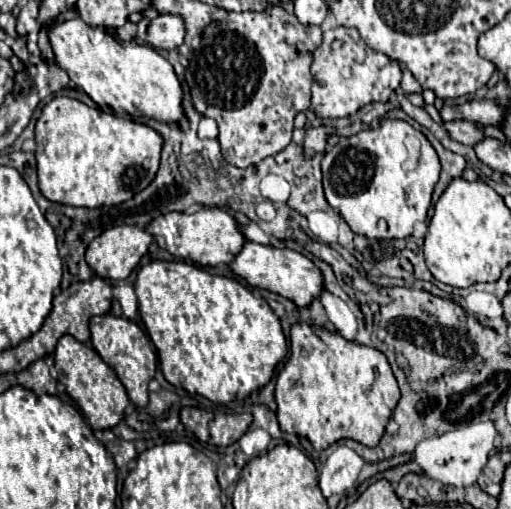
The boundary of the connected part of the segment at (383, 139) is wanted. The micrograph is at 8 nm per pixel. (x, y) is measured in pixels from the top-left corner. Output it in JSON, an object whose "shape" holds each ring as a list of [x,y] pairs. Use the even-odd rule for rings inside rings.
{"shape":[[[387,119],[381,123],[379,129],[367,129],[367,131],[359,131],[353,137],[343,137],[329,153],[323,155],[321,169],[323,169],[325,197],[329,205],[339,211],[339,215],[347,221],[347,225],[357,235],[363,235],[369,239],[403,239],[413,233],[413,227],[417,221],[427,219],[431,193],[439,179],[439,157],[421,131],[413,129],[409,123],[401,119]],[[411,133],[421,141],[421,155],[419,155],[417,167],[407,171],[403,169],[403,163],[407,161],[407,149],[403,141]]]}

